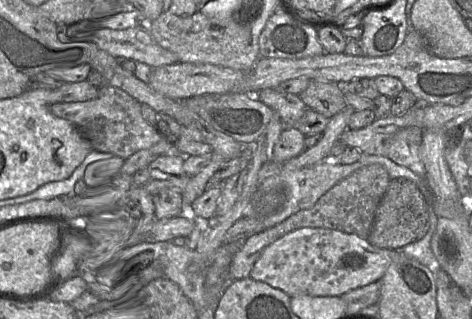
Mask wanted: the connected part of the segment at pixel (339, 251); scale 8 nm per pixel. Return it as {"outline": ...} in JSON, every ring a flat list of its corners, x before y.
{"outline":[[326,228,291,231,267,246,254,263,250,278,294,295,341,296,380,280,401,250,373,246,355,234]]}

